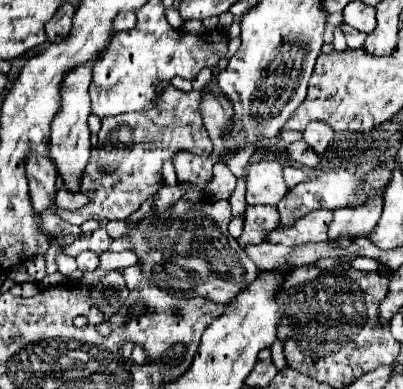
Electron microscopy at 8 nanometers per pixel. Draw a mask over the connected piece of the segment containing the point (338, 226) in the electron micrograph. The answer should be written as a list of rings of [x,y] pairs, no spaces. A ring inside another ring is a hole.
[[[373,193],[359,207],[339,207],[333,211],[333,221],[329,225],[329,239],[339,237],[339,233],[355,233],[355,237],[367,235],[381,217],[383,193]]]

